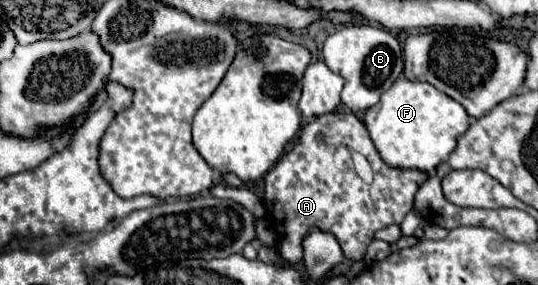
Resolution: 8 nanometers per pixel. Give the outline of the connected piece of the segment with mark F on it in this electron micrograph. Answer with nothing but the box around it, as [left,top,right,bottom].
[363,77,471,173]

